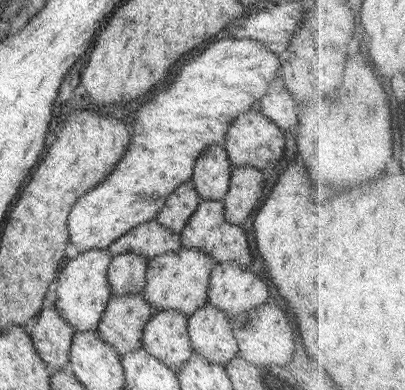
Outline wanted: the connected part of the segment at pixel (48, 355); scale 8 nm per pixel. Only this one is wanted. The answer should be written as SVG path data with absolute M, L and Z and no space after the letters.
M55 305L45 307L38 314L37 324L30 333L37 353L51 372L68 368L75 330L67 324Z

